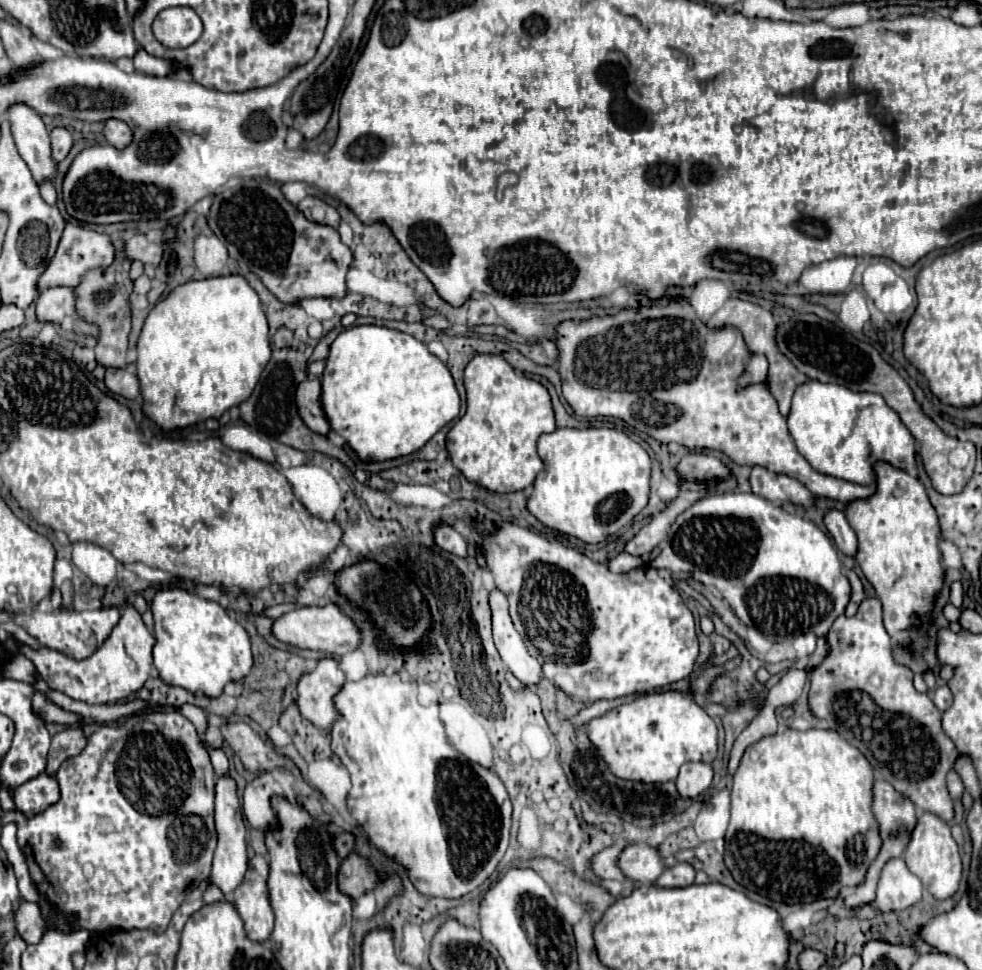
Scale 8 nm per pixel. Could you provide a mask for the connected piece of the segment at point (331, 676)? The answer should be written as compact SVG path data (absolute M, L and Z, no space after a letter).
M321 658L313 672L307 672L297 682L297 706L307 720L317 728L329 730L339 718L333 706L333 696L345 682L345 674L339 662L333 658Z

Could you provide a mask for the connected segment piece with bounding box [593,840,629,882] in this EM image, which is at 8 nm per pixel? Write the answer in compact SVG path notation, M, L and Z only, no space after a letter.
M619 840L617 844L613 844L611 848L605 848L603 852L599 852L599 856L595 856L593 860L593 872L599 876L599 878L611 878L611 880L619 880L619 882L625 882L625 874L621 872L619 868L619 856L621 852L625 850L629 842L625 840Z

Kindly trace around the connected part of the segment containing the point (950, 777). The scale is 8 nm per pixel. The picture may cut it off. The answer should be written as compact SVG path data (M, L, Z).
M951 770L947 774L947 788L949 788L949 794L951 794L953 800L961 800L961 796L965 792L965 784L963 784L961 776L955 770Z

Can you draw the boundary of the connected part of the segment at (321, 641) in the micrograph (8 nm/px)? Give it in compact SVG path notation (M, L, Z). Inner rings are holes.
M327 604L323 608L321 606L303 606L297 610L291 610L275 620L273 634L285 644L293 644L297 648L323 650L333 656L343 656L361 646L359 628L355 626L353 618L349 618L337 604Z

